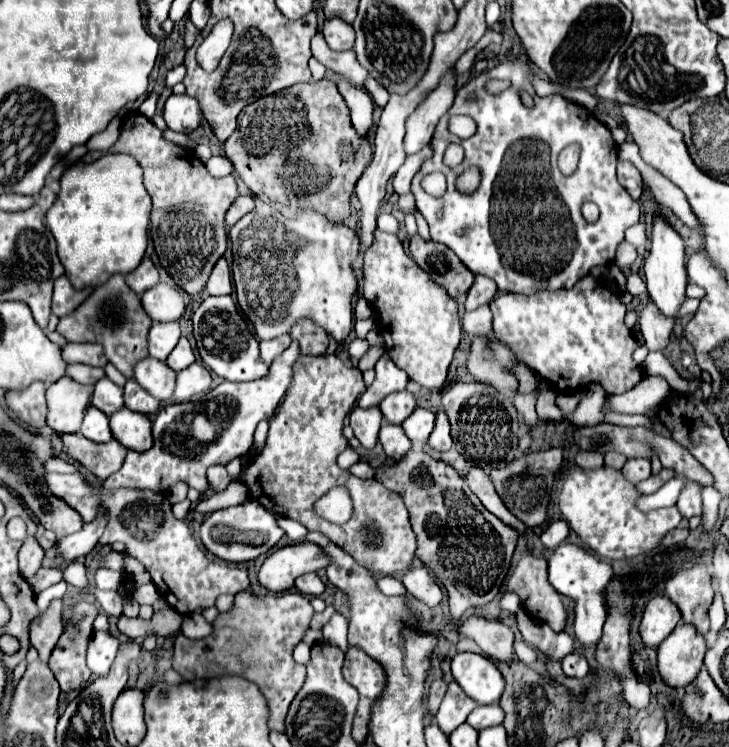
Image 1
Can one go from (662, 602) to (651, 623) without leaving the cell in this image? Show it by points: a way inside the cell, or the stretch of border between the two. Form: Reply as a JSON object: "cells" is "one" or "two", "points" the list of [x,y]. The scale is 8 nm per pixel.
{"cells":"one","points":[[654,611]]}

